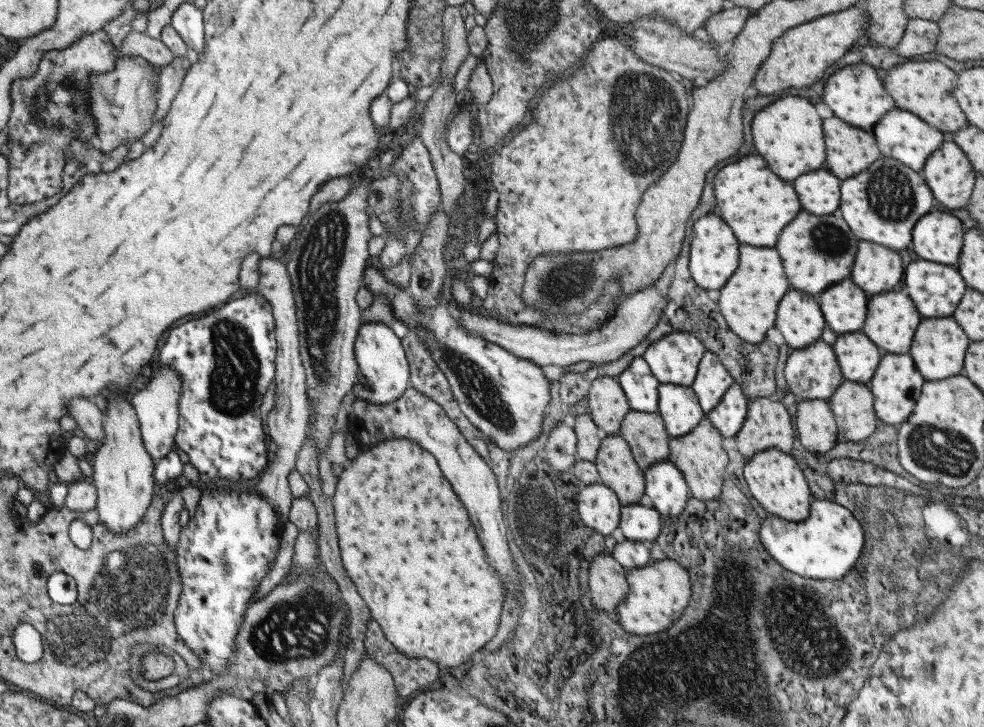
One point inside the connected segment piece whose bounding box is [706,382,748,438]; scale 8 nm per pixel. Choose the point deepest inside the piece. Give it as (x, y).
(728, 417)

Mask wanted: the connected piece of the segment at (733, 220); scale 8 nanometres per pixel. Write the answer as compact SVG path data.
M748 156L723 167L714 176L714 188L720 216L732 228L741 245L772 248L782 228L800 212L800 202L794 188L774 176L760 156Z

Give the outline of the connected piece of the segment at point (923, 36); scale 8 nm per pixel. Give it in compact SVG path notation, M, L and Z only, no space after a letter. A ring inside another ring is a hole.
M911 18L908 20L902 40L894 49L909 59L918 59L922 54L936 50L938 36L940 27L936 21Z

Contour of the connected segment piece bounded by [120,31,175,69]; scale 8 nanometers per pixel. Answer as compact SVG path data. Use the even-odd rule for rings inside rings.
M130 31L124 38L120 53L126 55L138 55L145 58L155 68L168 66L175 59L172 51L162 42L146 34L146 32Z

